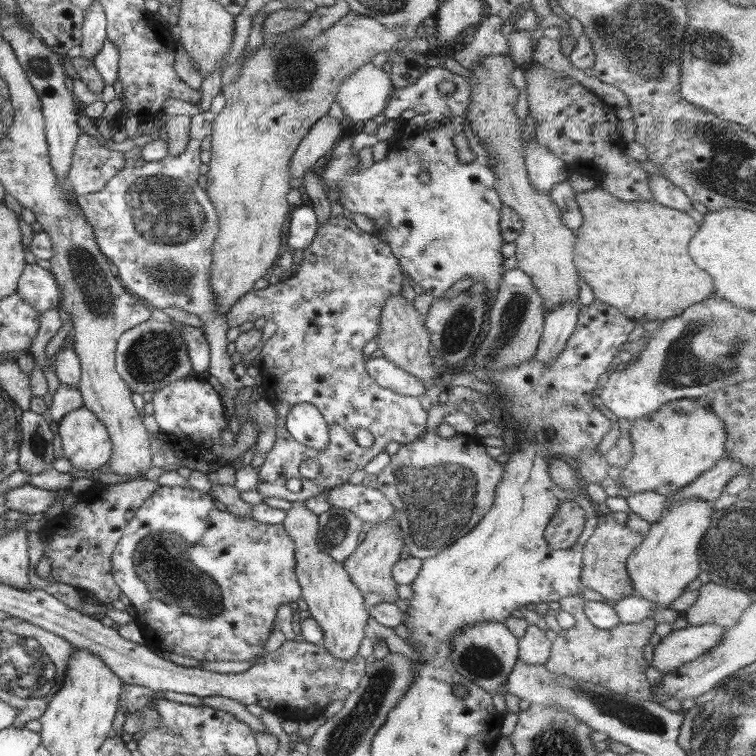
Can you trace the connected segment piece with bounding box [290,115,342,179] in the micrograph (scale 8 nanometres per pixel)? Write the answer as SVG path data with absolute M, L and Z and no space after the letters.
M326 115L316 121L292 155L290 176L302 179L304 172L310 166L314 166L322 156L333 150L340 138L342 138L340 120Z

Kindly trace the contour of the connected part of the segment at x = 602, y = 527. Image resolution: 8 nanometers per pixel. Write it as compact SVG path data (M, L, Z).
M600 514L598 527L583 549L581 581L584 587L600 592L608 600L619 601L635 594L630 574L626 568L626 561L630 554L643 542L641 535L631 528L620 525L613 518L613 514Z

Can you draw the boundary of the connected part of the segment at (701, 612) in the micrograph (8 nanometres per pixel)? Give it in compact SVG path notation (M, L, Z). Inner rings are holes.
M704 583L694 605L683 614L689 626L718 624L725 629L738 625L742 614L753 604L748 593Z

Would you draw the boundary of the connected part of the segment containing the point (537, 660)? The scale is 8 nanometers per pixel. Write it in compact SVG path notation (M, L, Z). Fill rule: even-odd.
M530 624L526 634L518 640L518 658L524 664L545 664L550 656L551 641L545 631Z

